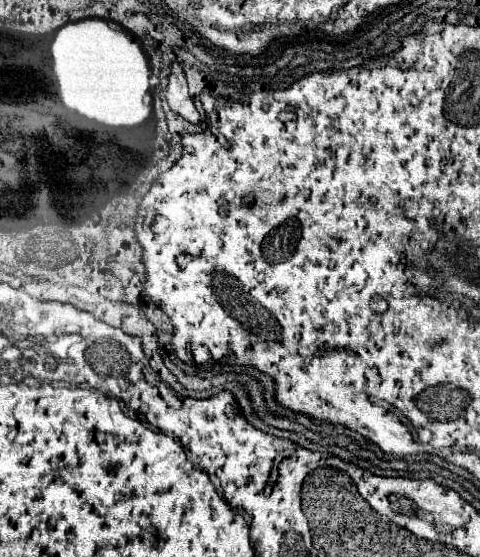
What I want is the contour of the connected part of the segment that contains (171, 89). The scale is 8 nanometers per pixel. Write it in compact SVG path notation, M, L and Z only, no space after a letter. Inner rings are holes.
M177 62L171 64L171 74L167 78L167 92L165 92L165 100L169 104L169 108L173 112L177 112L179 116L183 116L185 120L199 124L199 112L187 92L187 80L185 74L181 70L181 66Z

